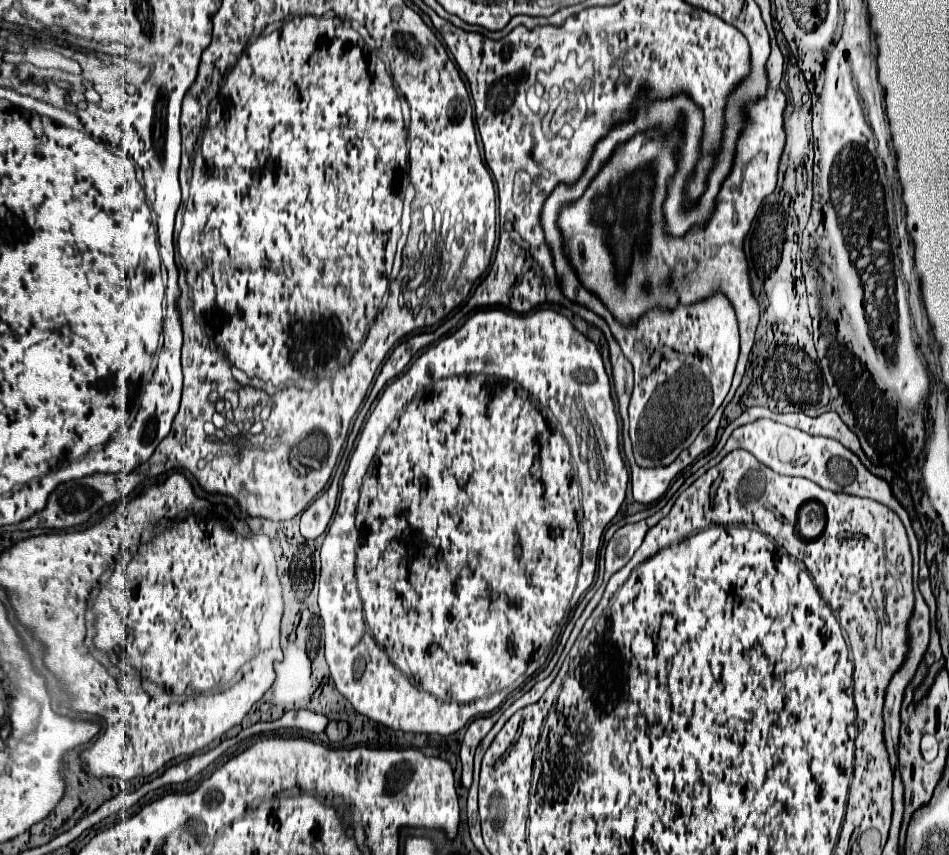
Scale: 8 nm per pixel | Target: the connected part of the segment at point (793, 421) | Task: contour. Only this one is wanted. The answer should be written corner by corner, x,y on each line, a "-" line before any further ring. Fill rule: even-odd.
754,408
750,410
752,418
760,418
760,416
770,416
774,420
780,420
780,422
786,422
790,426
796,426
812,436
826,436
826,438
834,438
838,440
840,444
844,444
848,450
852,450
860,460
864,460
864,452
858,444
858,438
848,430
848,426
840,420
840,416
836,412
824,412
816,418
810,418
802,412
798,414
770,414
768,410
764,408

